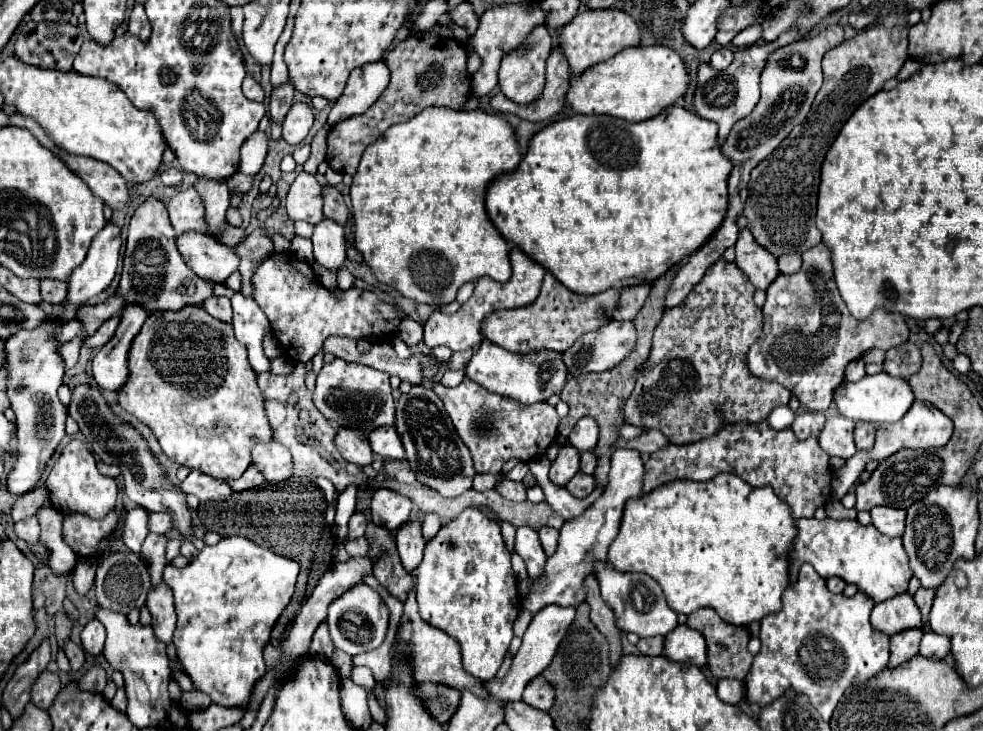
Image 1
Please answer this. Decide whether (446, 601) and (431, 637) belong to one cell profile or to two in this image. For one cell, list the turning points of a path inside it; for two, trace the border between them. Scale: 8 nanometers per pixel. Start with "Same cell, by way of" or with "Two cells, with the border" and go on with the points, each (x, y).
Two cells, with the border (415, 590), (422, 619), (458, 641), (462, 652), (462, 667), (466, 670), (466, 673), (470, 673), (471, 676), (483, 682)

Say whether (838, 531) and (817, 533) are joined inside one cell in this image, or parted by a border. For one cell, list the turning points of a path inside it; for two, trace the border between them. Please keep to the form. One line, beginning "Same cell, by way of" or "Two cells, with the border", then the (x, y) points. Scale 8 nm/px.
Same cell, by way of (826, 523)

